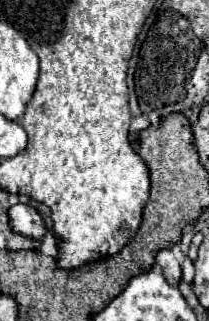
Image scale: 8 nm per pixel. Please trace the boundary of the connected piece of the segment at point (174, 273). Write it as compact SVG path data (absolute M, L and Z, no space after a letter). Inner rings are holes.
M169 249L159 251L159 253L157 253L157 265L159 265L163 277L167 279L167 283L173 285L173 287L177 287L179 281L181 281L181 265L179 265L179 261L175 259L175 255L173 255Z

